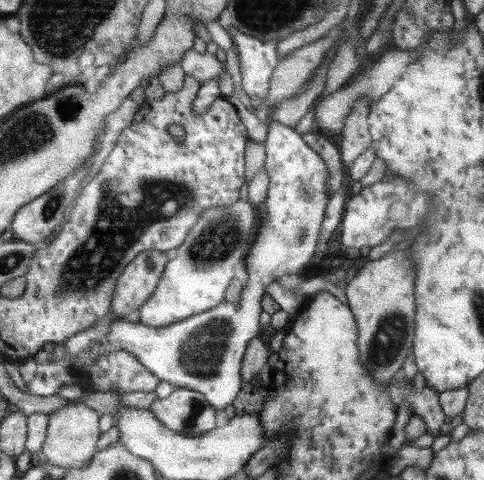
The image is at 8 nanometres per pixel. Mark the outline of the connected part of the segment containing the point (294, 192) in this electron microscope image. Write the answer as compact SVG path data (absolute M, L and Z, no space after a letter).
M271 121L264 145L264 168L269 173L271 184L262 210L267 212L269 219L261 220L258 237L249 251L247 265L250 277L240 302L224 302L209 312L166 327L150 327L138 321L129 322L119 318L111 323L109 333L98 338L88 352L76 356L66 351L56 363L49 361L38 365L36 377L30 384L25 383L27 393L57 395L61 386L76 384L80 387L82 382L81 376L78 376L79 370L90 367L99 355L124 350L134 354L162 381L202 392L219 410L238 399L245 383L242 377L245 352L262 328L259 314L264 311L262 300L265 290L281 275L299 274L299 270L311 260L329 198L326 188L329 169L325 161L292 128Z

